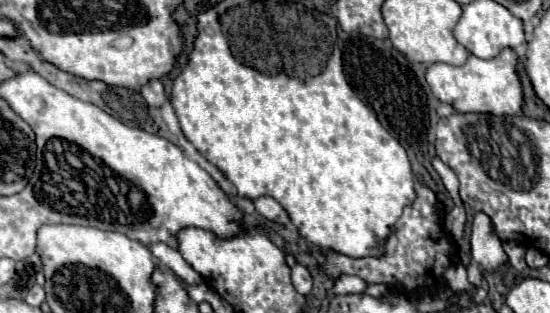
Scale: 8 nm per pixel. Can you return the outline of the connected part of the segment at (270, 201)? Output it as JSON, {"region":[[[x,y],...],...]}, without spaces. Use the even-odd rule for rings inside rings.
{"region":[[[260,196],[260,198],[254,200],[254,206],[256,206],[256,210],[258,210],[264,218],[268,218],[268,220],[284,226],[284,228],[290,228],[290,216],[286,214],[286,210],[284,210],[274,198],[270,198],[270,196]]]}

